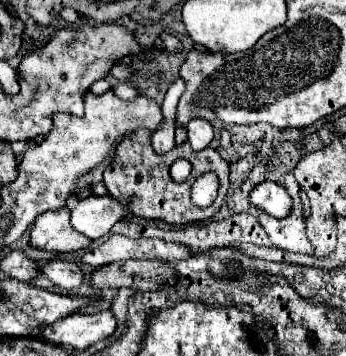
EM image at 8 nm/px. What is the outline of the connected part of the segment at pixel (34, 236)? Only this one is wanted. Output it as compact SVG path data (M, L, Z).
M70 208L40 214L32 224L28 246L50 254L62 254L86 248L90 244L90 238L74 232L68 220L70 220Z

